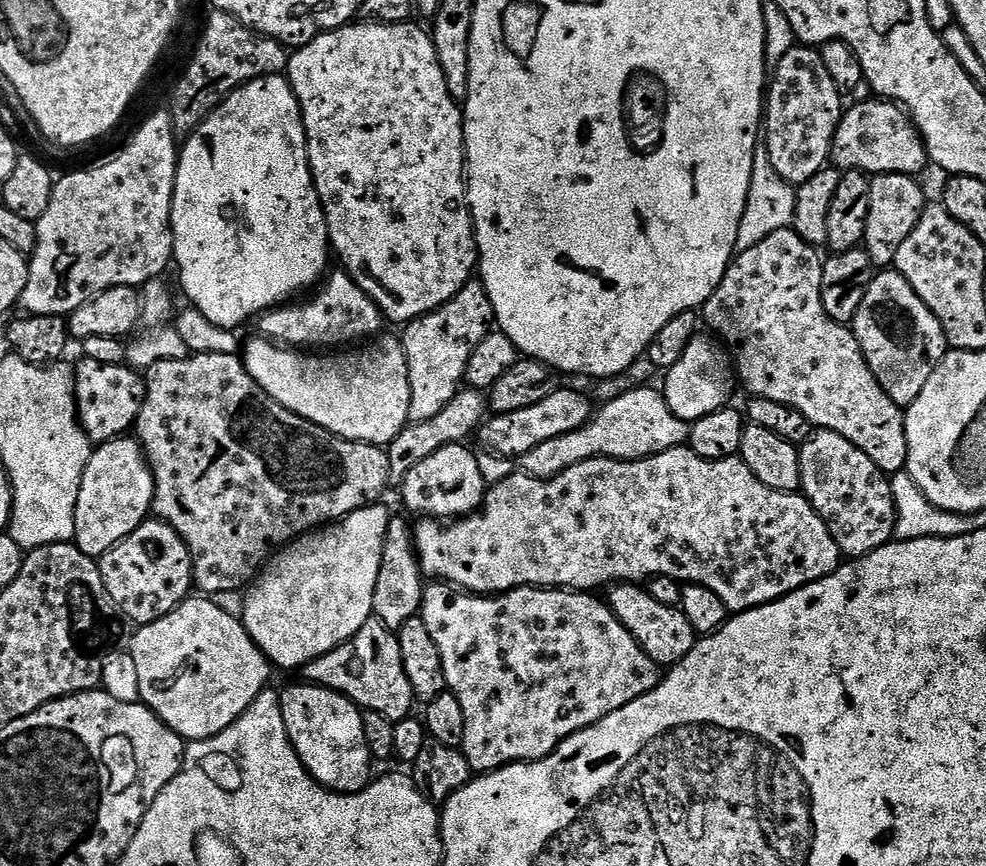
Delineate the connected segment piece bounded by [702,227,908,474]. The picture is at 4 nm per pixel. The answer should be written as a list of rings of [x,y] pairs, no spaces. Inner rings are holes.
[[[792,227],[778,230],[774,234],[770,234],[770,238],[762,238],[762,242],[758,242],[758,246],[753,246],[751,250],[739,253],[728,265],[722,282],[714,290],[714,294],[710,294],[710,298],[703,306],[703,323],[705,320],[717,332],[715,335],[726,345],[727,351],[734,361],[734,372],[739,383],[741,380],[745,390],[752,392],[748,394],[753,397],[761,396],[770,402],[782,402],[786,406],[794,406],[794,410],[806,414],[806,418],[812,424],[813,429],[842,434],[842,438],[846,438],[846,442],[854,442],[854,446],[858,446],[858,450],[862,450],[862,454],[866,454],[866,458],[870,458],[870,462],[874,462],[874,466],[878,466],[885,474],[903,472],[908,466],[908,443],[906,442],[906,426],[904,425],[905,409],[899,408],[890,398],[890,394],[886,394],[886,390],[882,390],[882,386],[874,378],[874,374],[862,354],[860,344],[856,341],[856,333],[852,331],[849,325],[834,322],[834,318],[830,318],[830,314],[826,314],[826,306],[822,306],[822,270],[824,265],[822,256],[816,252],[819,251],[813,245],[807,244],[802,238],[798,238],[798,234]]]

